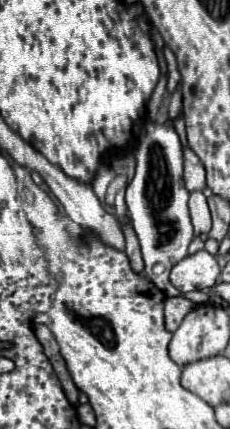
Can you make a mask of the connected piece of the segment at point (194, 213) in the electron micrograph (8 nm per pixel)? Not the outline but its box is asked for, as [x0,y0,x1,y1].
[190,196,212,236]

